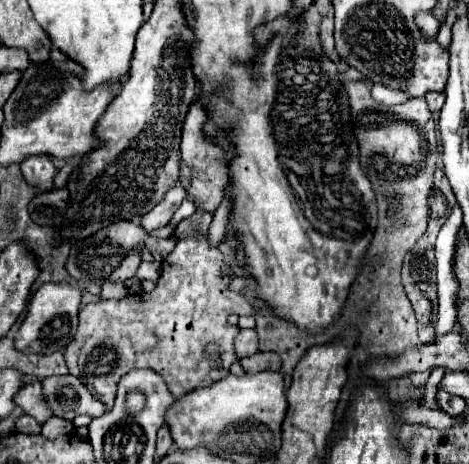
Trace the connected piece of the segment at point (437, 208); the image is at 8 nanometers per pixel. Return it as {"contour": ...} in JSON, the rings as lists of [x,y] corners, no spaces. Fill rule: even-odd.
{"contour":[[[431,191],[429,201],[431,201],[429,203],[429,215],[431,217],[441,217],[445,213],[445,209],[447,209],[447,201],[445,201],[443,193],[441,191]]]}

